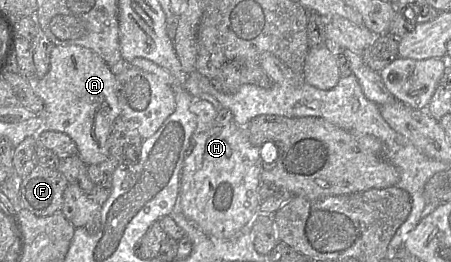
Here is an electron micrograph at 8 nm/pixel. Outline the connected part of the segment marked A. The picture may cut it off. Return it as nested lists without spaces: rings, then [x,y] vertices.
[[[55,45],[48,72],[34,81],[34,90],[44,104],[44,129],[68,135],[87,165],[100,164],[110,157],[108,138],[115,119],[121,115],[115,77],[105,61],[91,49]]]

